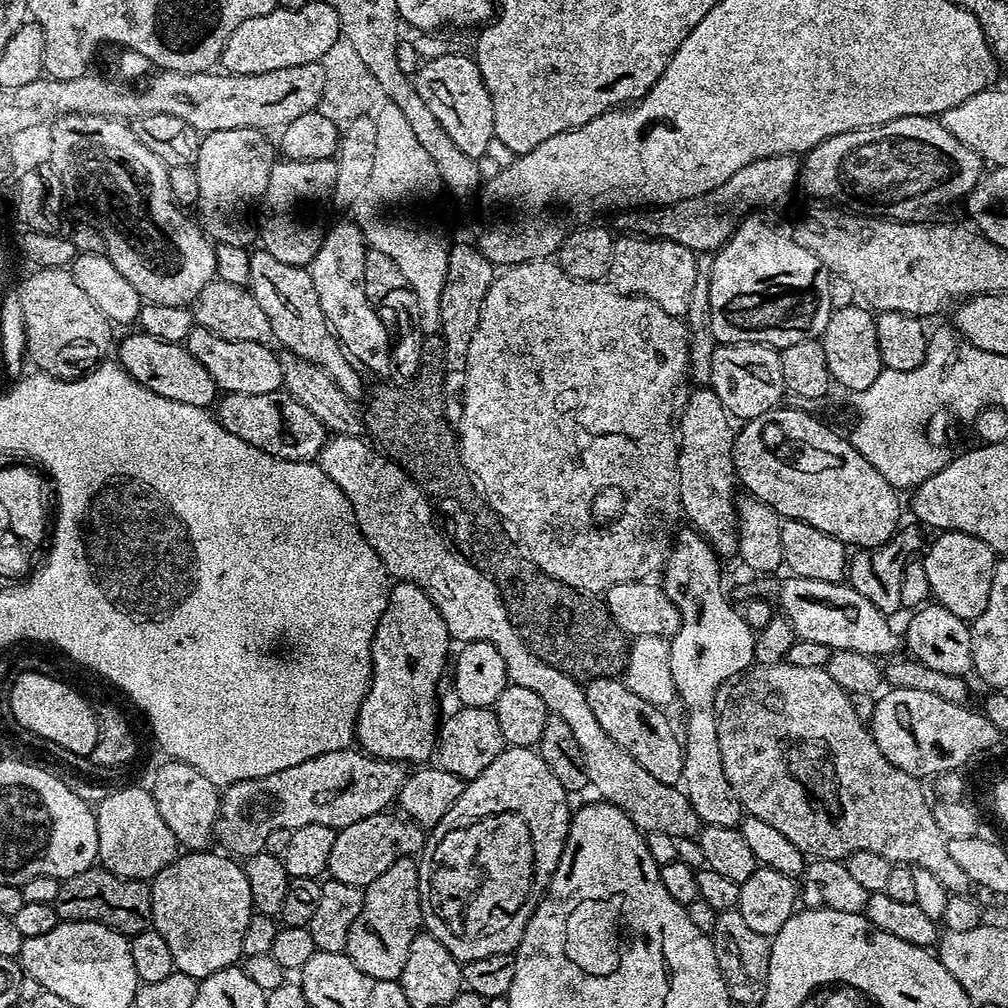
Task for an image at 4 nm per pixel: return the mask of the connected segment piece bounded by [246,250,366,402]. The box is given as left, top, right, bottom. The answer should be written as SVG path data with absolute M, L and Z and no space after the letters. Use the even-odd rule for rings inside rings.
M263 250L253 251L250 255L250 278L246 285L252 297L262 306L262 311L266 313L266 318L270 318L270 330L272 331L272 340L280 343L279 346L283 351L292 352L298 358L310 362L314 366L324 371L336 385L338 390L353 402L359 401L360 395L363 397L366 392L361 369L350 359L344 350L344 345L336 339L335 332L328 324L326 314L322 314L322 305L318 303L318 290L314 290L312 275L308 273L307 267L291 264L290 262L278 262L274 254Z

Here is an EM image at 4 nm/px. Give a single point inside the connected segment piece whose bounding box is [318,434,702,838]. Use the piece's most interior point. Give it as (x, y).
(394, 515)

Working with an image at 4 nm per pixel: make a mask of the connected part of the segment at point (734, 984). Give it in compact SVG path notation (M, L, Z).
M739 907L716 914L714 930L711 932L714 958L718 958L718 970L728 987L728 996L733 1005L763 1005L768 975L770 974L770 950L772 941L769 937L750 930L750 925L742 919Z

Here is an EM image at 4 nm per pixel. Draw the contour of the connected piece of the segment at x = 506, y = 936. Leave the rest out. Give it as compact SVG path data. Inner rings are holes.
M505 747L502 754L498 754L498 758L494 758L494 762L490 762L490 766L486 766L486 770L482 770L480 776L474 777L473 780L467 781L464 785L464 792L458 798L458 802L454 802L454 806L450 806L450 811L447 812L446 818L442 818L442 822L438 822L427 833L424 841L424 847L418 856L418 890L420 891L420 905L422 906L422 918L424 919L423 927L426 929L427 935L433 936L438 942L442 942L442 946L446 946L446 950L450 950L450 954L454 954L454 958L461 962L467 962L474 958L487 958L490 954L512 954L515 953L516 947L520 945L522 934L526 930L529 918L534 914L534 910L540 904L540 900L544 896L544 891L548 889L548 883L552 880L554 870L558 866L558 862L564 853L564 847L568 841L568 825L572 823L574 815L573 809L568 809L568 800L570 800L570 793L562 786L562 782L558 782L558 778L554 778L554 774L550 770L550 766L546 766L546 762L542 762L539 751L535 747L531 748L510 748ZM504 808L518 808L526 814L528 818L528 826L532 828L532 836L534 836L534 852L524 846L518 852L504 852L504 850L496 850L496 848L506 848L504 844L500 846L500 842L496 844L486 840L486 842L474 842L468 840L468 836L462 836L462 832L466 832L468 818L478 818L482 814L488 812L500 812Z

